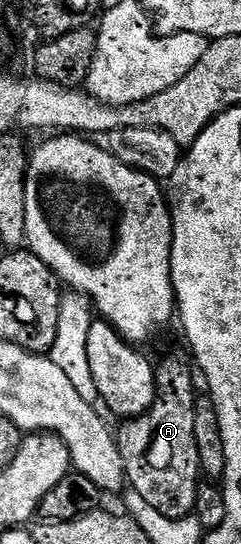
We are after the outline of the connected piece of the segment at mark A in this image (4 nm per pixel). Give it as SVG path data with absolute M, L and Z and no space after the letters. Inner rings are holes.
M166 357L156 369L158 393L152 407L144 415L131 417L121 422L122 430L117 430L116 440L126 471L126 481L131 490L138 492L144 502L164 517L177 520L193 514L198 486L201 480L199 452L196 446L196 411L198 395L194 393L194 377L190 369L178 357Z

